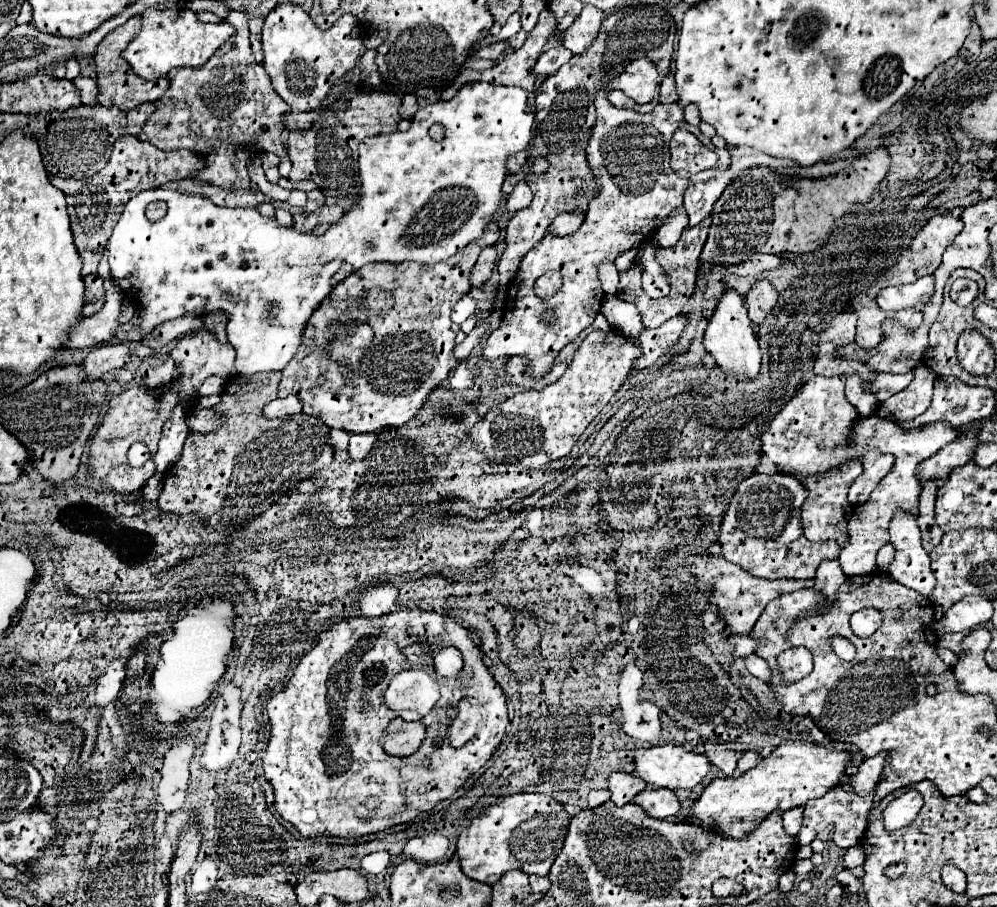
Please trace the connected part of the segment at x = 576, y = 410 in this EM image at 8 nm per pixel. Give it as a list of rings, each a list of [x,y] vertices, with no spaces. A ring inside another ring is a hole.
[[[590,332],[558,382],[546,386],[540,392],[524,390],[508,398],[500,406],[492,408],[472,428],[472,440],[476,448],[484,452],[490,460],[498,460],[504,464],[516,464],[516,460],[520,460],[518,464],[522,466],[524,462],[532,462],[532,466],[536,466],[536,462],[546,466],[552,460],[568,456],[588,424],[596,418],[598,412],[604,410],[608,400],[622,386],[624,378],[632,368],[632,362],[640,354],[640,348],[634,346],[634,342],[626,336],[620,336],[616,332]],[[524,442],[528,444],[528,454],[522,454]],[[514,446],[518,450],[522,446],[520,454],[510,454]]]

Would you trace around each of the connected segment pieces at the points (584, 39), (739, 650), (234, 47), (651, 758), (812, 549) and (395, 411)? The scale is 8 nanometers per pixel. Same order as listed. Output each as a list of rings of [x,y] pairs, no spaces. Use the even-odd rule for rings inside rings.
[[[586,4],[582,8],[582,12],[578,14],[578,18],[574,20],[574,24],[568,28],[566,40],[563,40],[563,46],[574,52],[574,54],[582,54],[598,36],[602,18],[604,18],[602,10],[594,8],[592,4]]]
[[[736,636],[732,656],[734,658],[746,658],[756,650],[756,646],[758,646],[758,640],[754,640],[752,636]]]
[[[232,10],[226,20],[236,28],[236,34],[204,66],[172,68],[166,74],[170,88],[154,102],[154,116],[146,120],[138,138],[166,152],[186,148],[206,156],[202,180],[230,190],[248,188],[248,156],[254,152],[254,146],[272,148],[268,134],[284,130],[282,116],[290,108],[274,92],[264,66],[254,60],[248,40],[248,16]]]
[[[664,744],[664,746],[652,746],[652,748],[640,748],[634,756],[634,770],[636,774],[650,784],[652,788],[686,788],[692,790],[696,784],[700,784],[704,780],[704,776],[710,770],[710,760],[706,760],[706,756],[702,754],[694,754],[694,752],[686,752],[680,746],[672,746],[672,744]]]
[[[752,474],[742,480],[734,492],[718,534],[722,556],[738,564],[752,576],[766,580],[814,578],[822,560],[838,558],[836,542],[810,542],[802,534],[800,506],[806,500],[806,488],[788,474]]]
[[[490,222],[478,240],[470,242],[462,252],[454,254],[446,262],[432,266],[416,262],[366,264],[366,268],[344,278],[312,314],[298,354],[282,370],[278,396],[286,398],[296,394],[306,414],[320,418],[330,428],[354,434],[368,434],[388,426],[406,424],[420,412],[430,392],[438,388],[458,364],[452,356],[456,334],[450,330],[450,312],[452,306],[468,294],[470,272],[482,248],[494,246],[496,242],[498,224]],[[372,286],[390,290],[396,304],[386,314],[362,312],[374,332],[374,342],[372,348],[364,352],[358,372],[350,372],[350,368],[340,366],[326,356],[326,344],[330,344],[332,336],[328,326],[344,318],[354,318],[352,302]]]

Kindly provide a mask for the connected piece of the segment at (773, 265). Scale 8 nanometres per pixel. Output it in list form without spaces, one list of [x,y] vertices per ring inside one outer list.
[[[756,253],[742,264],[728,266],[728,270],[734,272],[736,276],[752,276],[752,274],[760,274],[766,270],[776,270],[780,264],[782,264],[782,260],[776,254]]]

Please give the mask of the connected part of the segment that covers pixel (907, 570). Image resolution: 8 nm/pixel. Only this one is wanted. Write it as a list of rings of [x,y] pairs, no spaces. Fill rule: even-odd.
[[[898,510],[890,522],[890,542],[896,548],[896,554],[888,566],[890,576],[928,598],[936,580],[930,570],[930,556],[920,544],[916,516]]]

